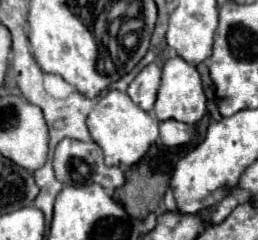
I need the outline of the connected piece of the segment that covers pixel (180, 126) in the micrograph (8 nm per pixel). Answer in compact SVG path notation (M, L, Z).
M164 120L160 122L160 140L166 146L182 146L188 144L194 136L194 128L190 124L178 120Z

